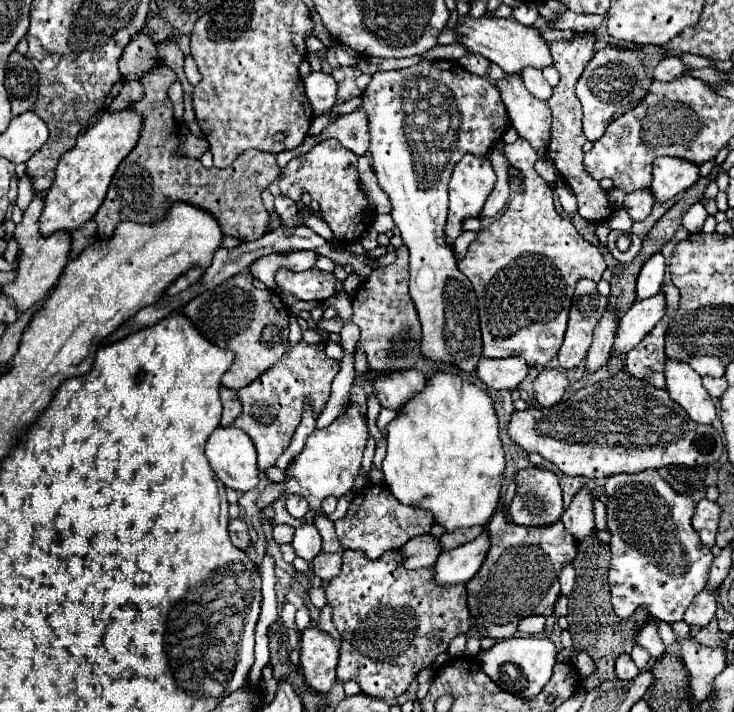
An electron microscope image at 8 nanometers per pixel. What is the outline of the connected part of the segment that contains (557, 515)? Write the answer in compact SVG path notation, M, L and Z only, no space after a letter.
M527 467L515 475L515 483L517 483L517 491L509 507L509 517L513 523L525 525L525 527L545 527L561 519L565 507L561 497L561 485L553 471L545 467Z

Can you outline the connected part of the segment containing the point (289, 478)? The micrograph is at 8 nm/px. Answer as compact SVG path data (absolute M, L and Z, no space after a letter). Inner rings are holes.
M349 405L347 411L337 417L329 427L321 429L321 431L313 431L305 443L303 453L287 467L285 471L285 479L279 483L269 483L259 495L256 505L263 510L282 496L283 493L303 496L311 509L317 513L315 515L315 527L319 529L321 537L325 539L333 539L333 553L343 553L343 547L335 535L335 525L331 523L327 517L323 517L321 513L321 501L329 495L341 497L347 491L351 491L357 475L359 475L359 467L361 467L361 457L365 451L365 443L367 443L369 431L367 431L367 423L361 417L359 409L355 405Z

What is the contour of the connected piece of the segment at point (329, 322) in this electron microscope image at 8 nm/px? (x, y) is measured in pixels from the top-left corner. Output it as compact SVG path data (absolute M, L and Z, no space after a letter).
M335 317L335 319L319 319L317 321L317 329L329 331L329 333L339 333L341 327L343 327L343 321L339 317Z

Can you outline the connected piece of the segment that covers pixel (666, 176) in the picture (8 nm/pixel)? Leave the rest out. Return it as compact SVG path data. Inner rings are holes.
M661 157L653 163L651 191L655 201L673 199L677 193L689 189L699 179L699 165L677 157Z

